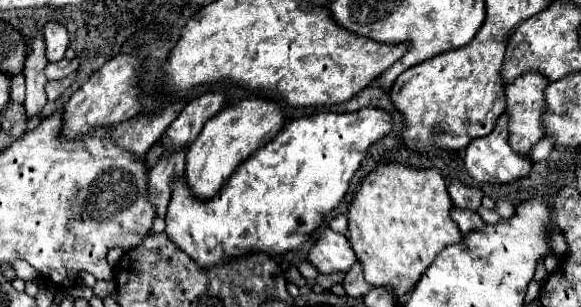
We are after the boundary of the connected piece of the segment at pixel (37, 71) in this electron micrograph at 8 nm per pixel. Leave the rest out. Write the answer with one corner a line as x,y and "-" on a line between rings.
37,34
31,40
31,54
29,60
25,64
25,80
27,80
27,98
25,98
25,112
27,112
27,122
35,116
41,116
45,104
47,104
47,96
45,96
45,74
43,68
47,64
45,58
45,42
43,36

